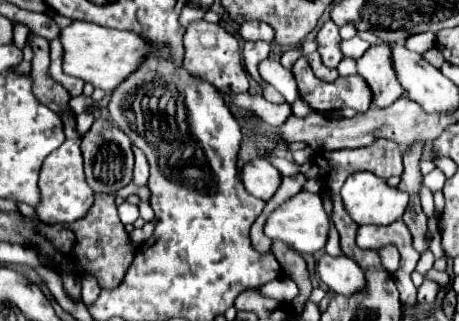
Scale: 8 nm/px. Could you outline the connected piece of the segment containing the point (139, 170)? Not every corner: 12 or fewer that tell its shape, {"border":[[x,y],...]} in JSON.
{"border":[[133,146],[135,174],[133,182],[143,186],[149,178],[145,154]]}

